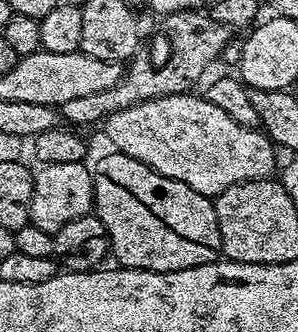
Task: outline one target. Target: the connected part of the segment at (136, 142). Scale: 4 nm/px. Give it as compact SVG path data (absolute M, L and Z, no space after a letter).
M189 92L151 98L114 112L102 123L105 136L112 141L111 149L209 196L239 182L272 178L277 151L264 130L238 124L222 108L194 95Z

